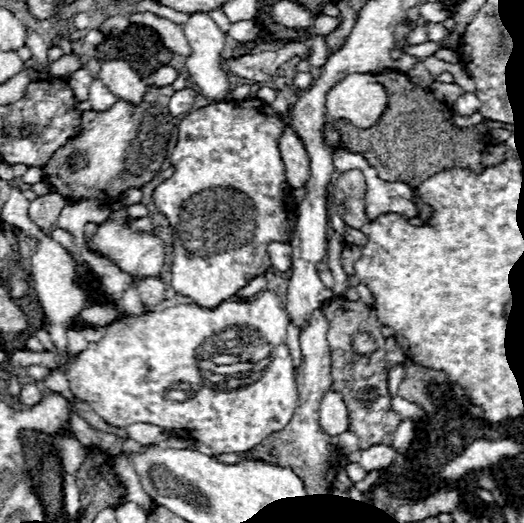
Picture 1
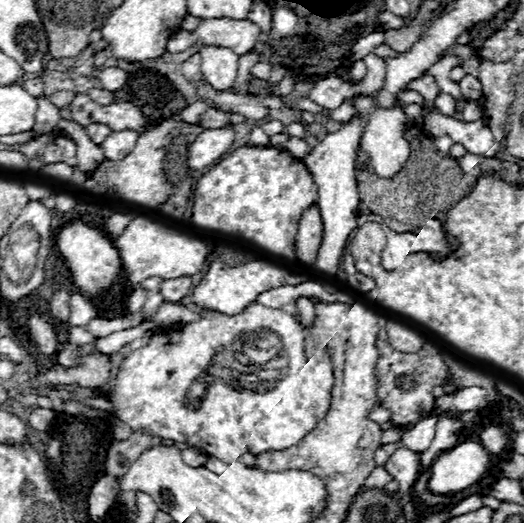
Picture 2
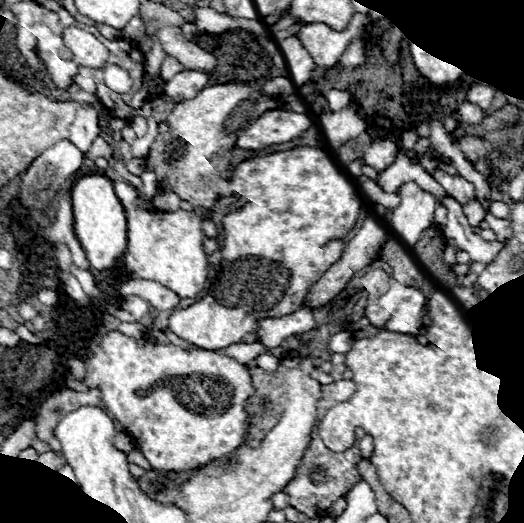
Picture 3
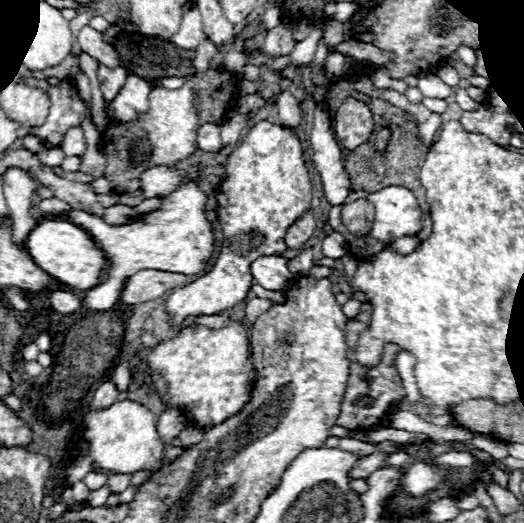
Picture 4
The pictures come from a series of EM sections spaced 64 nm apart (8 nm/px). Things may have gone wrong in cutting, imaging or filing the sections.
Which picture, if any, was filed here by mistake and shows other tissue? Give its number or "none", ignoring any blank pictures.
none

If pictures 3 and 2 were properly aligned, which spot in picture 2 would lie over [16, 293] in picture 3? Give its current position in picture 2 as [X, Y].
[31, 373]

